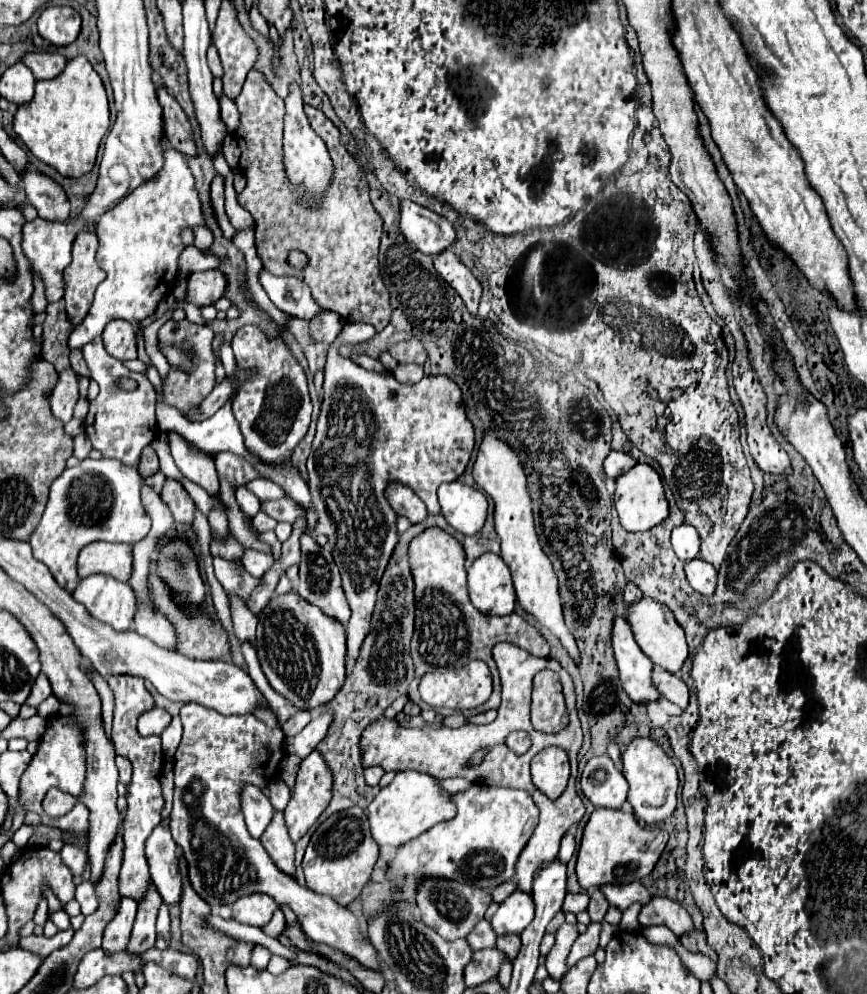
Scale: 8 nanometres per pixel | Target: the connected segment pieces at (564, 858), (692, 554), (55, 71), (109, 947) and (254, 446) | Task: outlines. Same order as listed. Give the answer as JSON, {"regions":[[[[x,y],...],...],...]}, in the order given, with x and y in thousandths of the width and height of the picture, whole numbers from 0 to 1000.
{"regions":[[[[653,838],[648,842],[648,850],[646,850],[646,858],[644,858],[644,864],[648,868],[655,868],[657,862],[662,860],[662,854],[664,854],[664,846],[662,846],[662,840],[660,838]]],[[[784,528],[775,534],[775,550],[780,554],[780,558],[787,564],[798,564],[805,560],[805,552],[807,552],[807,540],[805,534],[798,528]]],[[[39,51],[39,53],[30,53],[25,63],[30,67],[35,67],[39,77],[46,81],[46,79],[62,79],[62,77],[67,77],[74,71],[78,59],[74,55],[69,55],[69,53]]],[[[141,904],[134,923],[127,927],[127,931],[120,937],[118,955],[122,961],[131,961],[131,959],[138,959],[145,955],[148,945],[150,945],[150,937],[152,937],[152,929],[157,923],[157,912],[159,912],[157,906]]],[[[298,327],[277,329],[268,341],[268,351],[275,369],[293,375],[293,379],[279,385],[268,407],[270,420],[275,422],[284,444],[284,452],[288,452],[288,456],[302,464],[332,464],[341,448],[351,442],[360,418],[351,371],[323,339],[309,341]]]]}

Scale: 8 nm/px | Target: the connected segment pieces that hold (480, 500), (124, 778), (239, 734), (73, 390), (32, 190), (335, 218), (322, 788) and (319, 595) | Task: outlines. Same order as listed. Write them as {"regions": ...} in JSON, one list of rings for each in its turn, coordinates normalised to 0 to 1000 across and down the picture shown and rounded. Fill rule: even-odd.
{"regions":[[[[528,482],[524,486],[510,486],[505,490],[505,504],[510,510],[510,518],[519,530],[535,538],[554,536],[563,514],[558,496],[540,490]]],[[[134,762],[134,772],[136,772],[136,778],[138,778],[138,786],[141,788],[150,788],[150,780],[152,780],[152,770],[150,770],[150,766],[145,764],[145,762]]],[[[215,707],[208,713],[208,721],[210,721],[212,737],[201,760],[201,812],[196,818],[196,836],[198,836],[201,848],[210,854],[210,862],[217,868],[217,884],[221,894],[245,912],[268,910],[275,902],[284,902],[288,898],[307,898],[316,902],[318,908],[323,910],[332,908],[337,912],[351,939],[360,947],[374,949],[378,953],[394,957],[397,961],[401,961],[404,965],[408,965],[422,975],[441,977],[436,957],[427,949],[424,941],[418,937],[413,925],[399,912],[385,908],[378,900],[367,900],[355,892],[346,892],[339,882],[330,882],[330,878],[325,878],[316,870],[316,866],[311,864],[302,848],[295,846],[284,834],[279,810],[277,810],[277,798],[284,790],[295,790],[298,794],[304,794],[318,782],[321,768],[328,762],[325,733],[323,731],[311,733],[293,719],[254,719],[251,715],[238,713],[235,709],[228,709],[228,707]]],[[[78,369],[67,375],[67,387],[60,391],[58,409],[60,418],[69,424],[81,424],[85,407],[90,403],[90,377]]],[[[30,172],[25,184],[28,184],[32,204],[39,206],[46,220],[53,220],[53,222],[76,222],[78,220],[81,204],[78,204],[74,190],[65,182],[60,182],[53,176]]],[[[291,69],[270,104],[277,112],[277,130],[270,134],[270,140],[279,150],[277,174],[286,182],[284,190],[275,194],[275,206],[293,220],[295,251],[304,271],[314,277],[348,279],[369,309],[392,315],[399,323],[418,323],[431,327],[436,333],[443,331],[450,325],[450,295],[436,269],[441,218],[427,204],[422,176],[397,150],[392,132],[369,110],[358,106],[351,108],[360,130],[376,144],[388,174],[385,184],[371,202],[371,210],[348,210],[348,206],[341,204],[341,196],[332,190],[325,166],[328,102],[318,98],[302,73]],[[337,251],[344,251],[355,259],[355,265],[348,271],[330,267],[330,259]]],[[[360,756],[345,773],[341,794],[328,816],[334,844],[341,848],[369,822],[383,802],[383,780],[371,760]]],[[[355,536],[348,538],[348,564],[346,564],[346,589],[344,589],[344,599],[351,605],[358,605],[358,609],[371,613],[378,621],[388,623],[390,627],[399,629],[404,623],[404,611],[397,601],[397,593],[392,589],[392,574],[383,562],[383,556],[376,554],[376,550],[369,550]]]]}

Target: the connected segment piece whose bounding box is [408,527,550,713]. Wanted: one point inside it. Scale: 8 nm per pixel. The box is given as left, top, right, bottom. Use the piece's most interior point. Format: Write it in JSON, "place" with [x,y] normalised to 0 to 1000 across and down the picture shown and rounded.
{"place":[518,634]}

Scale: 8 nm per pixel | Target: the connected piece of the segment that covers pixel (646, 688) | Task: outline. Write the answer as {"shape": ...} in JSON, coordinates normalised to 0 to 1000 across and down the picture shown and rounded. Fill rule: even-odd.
{"shape":[[[710,621],[708,625],[706,649],[715,673],[715,685],[724,701],[740,709],[759,705],[761,697],[752,687],[752,665],[734,649],[727,629],[720,621]]]}

